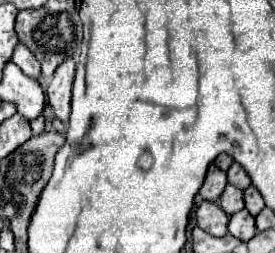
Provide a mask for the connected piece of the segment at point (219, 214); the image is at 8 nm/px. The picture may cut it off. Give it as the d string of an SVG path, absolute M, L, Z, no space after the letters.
M203 200L197 208L197 226L211 236L225 236L227 234L229 216L219 208L217 202Z

